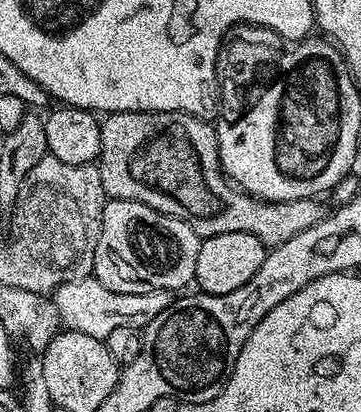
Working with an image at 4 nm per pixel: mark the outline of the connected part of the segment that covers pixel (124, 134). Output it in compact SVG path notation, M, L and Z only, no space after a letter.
M110 112L101 120L101 154L99 157L99 167L101 177L103 178L103 190L106 197L115 200L134 200L135 202L143 202L147 206L151 206L155 210L159 210L168 216L179 218L183 222L187 222L187 226L191 226L191 230L195 230L195 234L199 237L214 236L215 234L235 234L236 232L246 232L247 234L255 234L255 238L259 238L267 246L276 246L287 242L291 238L295 238L295 234L303 234L303 230L307 230L311 226L315 226L323 219L323 211L321 212L321 200L310 198L308 200L288 200L286 204L275 204L268 200L258 200L255 196L241 191L240 188L234 186L229 178L221 170L221 159L219 158L219 150L217 149L217 130L216 127L208 119L200 116L192 116L186 112Z

